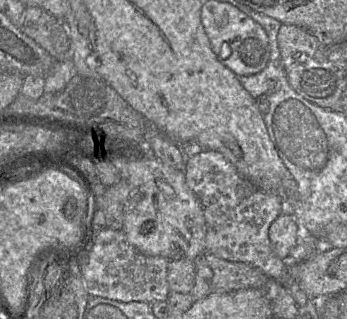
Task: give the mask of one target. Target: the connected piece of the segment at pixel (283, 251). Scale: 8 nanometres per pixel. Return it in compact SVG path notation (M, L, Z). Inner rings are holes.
M289 212L279 215L269 227L269 240L277 257L287 261L301 234L302 229Z

